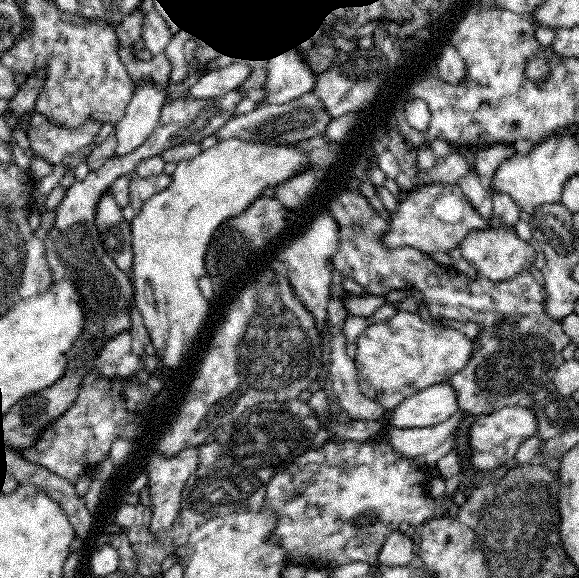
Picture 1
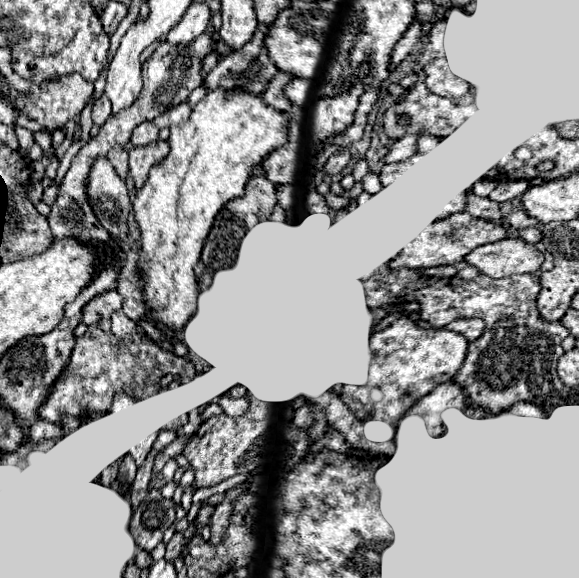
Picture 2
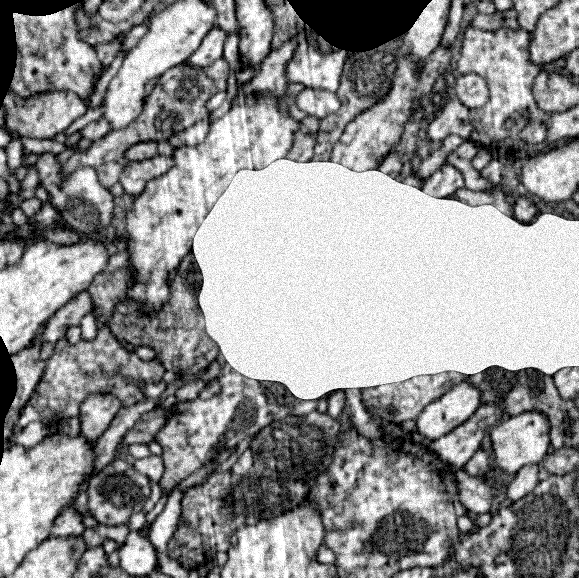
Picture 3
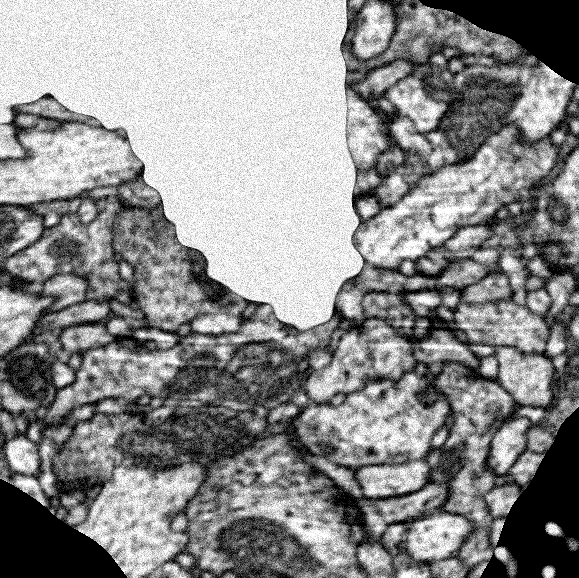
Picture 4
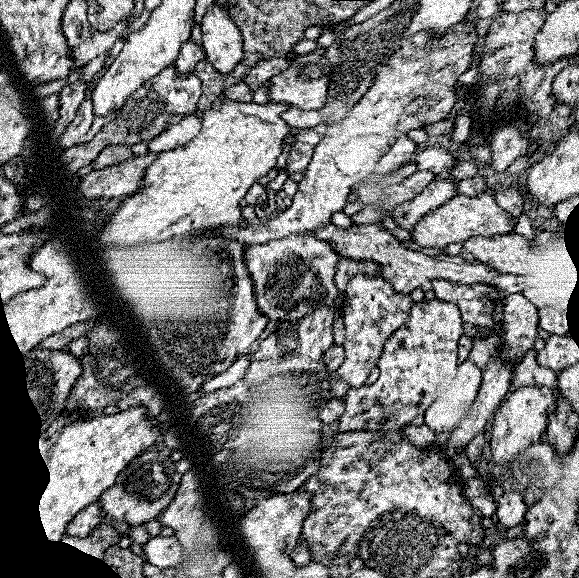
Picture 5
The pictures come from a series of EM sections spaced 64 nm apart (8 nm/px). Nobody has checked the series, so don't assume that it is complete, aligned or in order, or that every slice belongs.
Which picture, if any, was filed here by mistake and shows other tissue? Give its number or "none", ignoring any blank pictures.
none

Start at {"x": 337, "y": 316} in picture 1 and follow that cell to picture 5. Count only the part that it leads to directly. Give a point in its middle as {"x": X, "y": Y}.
{"x": 336, "y": 357}

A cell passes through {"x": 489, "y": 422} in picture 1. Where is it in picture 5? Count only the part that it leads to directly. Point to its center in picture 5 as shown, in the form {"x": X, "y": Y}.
{"x": 525, "y": 415}

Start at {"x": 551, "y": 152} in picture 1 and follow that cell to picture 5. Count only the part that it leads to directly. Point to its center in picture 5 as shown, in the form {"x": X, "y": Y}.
{"x": 574, "y": 167}

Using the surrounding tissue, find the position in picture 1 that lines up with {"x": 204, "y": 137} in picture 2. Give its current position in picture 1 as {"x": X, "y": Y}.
{"x": 215, "y": 168}

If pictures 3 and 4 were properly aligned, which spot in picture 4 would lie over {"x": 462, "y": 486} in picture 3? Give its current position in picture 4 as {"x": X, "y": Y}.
{"x": 360, "y": 550}

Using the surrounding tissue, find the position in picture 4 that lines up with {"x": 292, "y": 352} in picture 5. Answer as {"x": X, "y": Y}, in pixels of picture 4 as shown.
{"x": 289, "y": 332}

